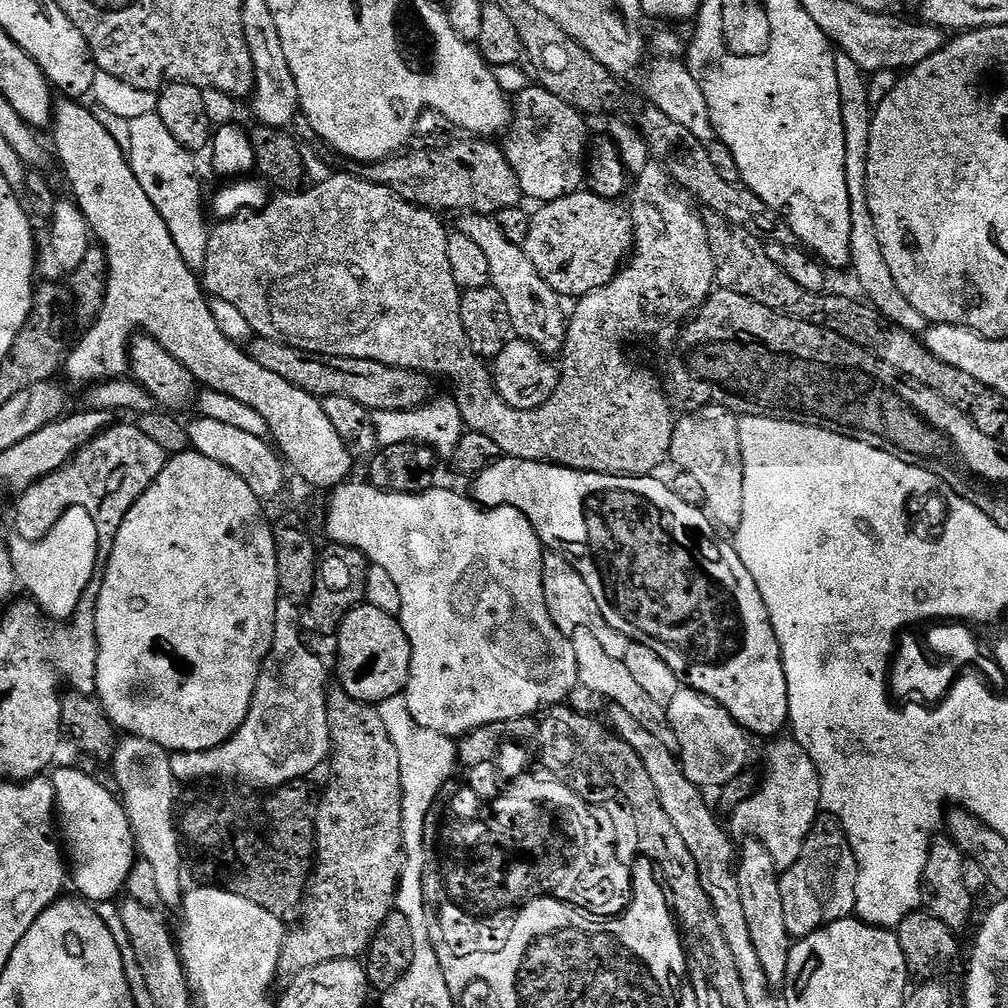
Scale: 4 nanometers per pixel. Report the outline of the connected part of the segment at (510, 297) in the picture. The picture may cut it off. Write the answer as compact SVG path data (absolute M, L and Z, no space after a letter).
M464 214L459 217L458 231L466 234L482 246L486 253L486 259L490 261L490 272L492 274L491 287L506 298L506 308L510 310L510 322L513 333L519 339L528 340L535 348L539 348L545 354L552 352L563 353L568 339L568 325L570 323L569 313L564 313L565 301L548 285L546 278L538 274L534 262L524 253L523 247L516 244L504 233L499 219L492 216L479 214Z

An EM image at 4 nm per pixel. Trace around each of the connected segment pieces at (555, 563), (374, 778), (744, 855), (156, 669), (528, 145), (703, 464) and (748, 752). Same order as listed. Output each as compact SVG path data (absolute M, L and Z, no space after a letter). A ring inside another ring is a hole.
M556 550L549 551L544 558L544 593L550 616L564 636L572 637L579 628L590 630L590 634L594 634L594 638L602 642L602 647L606 649L606 654L610 654L610 658L626 658L626 650L630 650L633 641L614 630L610 622L606 622L594 594L590 594L590 586L586 586L586 578L582 578L582 574L567 556Z
M336 686L328 693L328 717L330 718L330 734L332 735L332 785L324 796L324 801L319 801L316 818L316 850L318 861L314 866L314 875L310 880L310 887L306 893L306 899L302 905L302 917L304 921L296 929L289 931L284 946L284 957L281 960L281 975L287 978L301 976L309 972L314 966L334 962L335 960L354 960L363 957L372 947L380 927L386 922L386 918L394 911L396 895L400 889L400 876L404 872L404 779L402 778L402 758L398 756L398 746L394 746L394 738L390 738L390 730L386 730L386 722L382 718L379 707L363 704L361 700L355 700L345 692L343 687Z
M752 838L738 852L738 875L742 908L748 916L748 929L758 950L762 968L766 970L769 985L777 986L788 976L788 967L794 964L792 945L794 937L786 928L786 906L780 885L781 869L777 868L770 850L761 840Z
M189 450L180 455L173 455L165 463L162 474L144 491L142 498L138 498L128 515L120 521L120 533L116 536L112 557L109 560L107 557L106 560L108 573L104 576L100 597L96 600L94 627L96 643L100 645L95 695L121 733L158 742L158 746L170 753L205 752L225 744L246 722L252 710L252 701L256 699L256 688L260 685L261 673L274 651L276 611L282 598L274 524L268 521L268 516L260 504L263 504L261 497L257 496L248 482L234 470L222 466L222 462L214 462L214 458L206 458L201 452Z
M537 86L537 88L528 88L520 96L520 104L518 100L518 119L515 121L514 127L511 129L510 135L507 137L508 144L506 143L506 151L508 154L508 160L512 164L513 170L518 174L520 178L520 188L525 197L528 196L532 200L540 200L539 202L547 202L550 200L557 200L563 196L569 196L575 192L581 191L586 184L586 169L590 163L590 144L588 148L588 124L585 117L577 108L571 108L571 106L562 98L558 98L549 92L547 88L543 86Z
M717 404L701 407L696 421L681 431L674 441L675 451L680 452L680 468L694 474L706 489L710 515L721 529L735 530L744 518L744 459L740 437L741 417Z
M684 686L670 708L674 713L675 727L683 733L682 767L690 782L694 782L702 790L709 790L708 788L720 788L723 784L730 783L735 776L743 774L744 767L752 756L753 741L749 733L745 732L743 726L723 706Z

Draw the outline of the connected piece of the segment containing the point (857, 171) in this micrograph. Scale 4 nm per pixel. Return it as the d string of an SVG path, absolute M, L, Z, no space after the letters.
M843 54L836 57L838 70L838 88L842 98L842 116L846 130L846 178L850 190L850 206L852 207L852 262L851 271L856 271L856 280L865 292L867 303L877 308L891 324L902 326L906 330L923 334L928 331L930 321L918 312L902 294L902 290L894 282L890 274L890 266L886 266L886 258L882 252L882 242L878 236L874 214L870 208L868 197L868 155L870 154L870 134L874 115L874 100L868 93L869 77L849 56Z

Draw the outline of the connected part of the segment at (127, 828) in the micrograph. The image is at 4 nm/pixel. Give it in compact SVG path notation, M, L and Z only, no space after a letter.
M60 768L55 769L56 776L53 777L53 784L57 789L57 807L58 807L58 824L62 829L62 840L66 845L66 852L69 857L76 856L76 872L74 868L74 880L76 876L76 888L81 897L89 902L99 902L99 901L115 901L117 899L119 892L125 891L128 877L132 874L132 869L136 867L138 863L138 841L136 839L136 834L132 829L132 823L128 820L128 811L125 810L122 803L121 797L117 795L111 787L107 788L104 784L99 784L92 776L87 776L80 768Z

